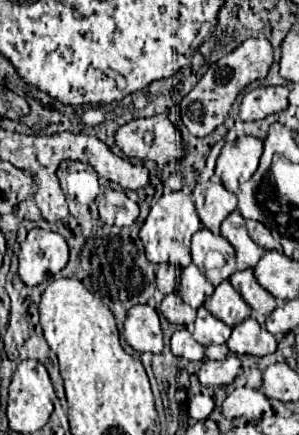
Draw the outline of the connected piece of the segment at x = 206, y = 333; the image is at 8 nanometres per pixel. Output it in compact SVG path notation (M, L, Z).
M206 308L198 310L196 316L196 324L194 324L194 340L202 346L210 346L210 344L224 344L230 338L232 328L226 326L222 320L214 318Z

